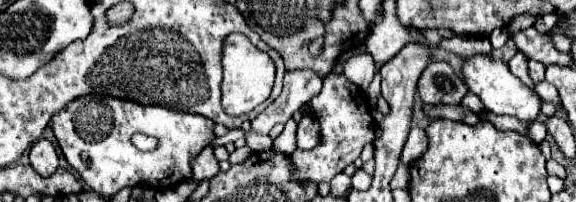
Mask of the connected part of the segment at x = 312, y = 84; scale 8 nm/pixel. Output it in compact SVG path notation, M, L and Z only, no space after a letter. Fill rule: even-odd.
M311 69L285 73L281 95L251 121L251 131L267 135L273 125L287 123L295 111L311 101L321 91L321 77Z

